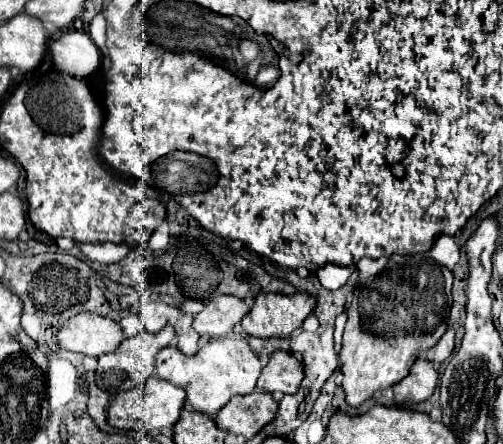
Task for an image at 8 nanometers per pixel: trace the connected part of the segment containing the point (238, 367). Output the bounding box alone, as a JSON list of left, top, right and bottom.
[149,332,261,416]

